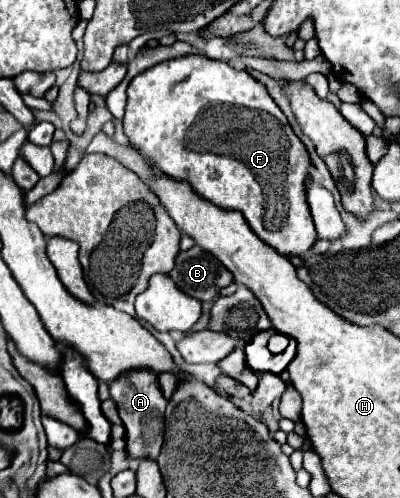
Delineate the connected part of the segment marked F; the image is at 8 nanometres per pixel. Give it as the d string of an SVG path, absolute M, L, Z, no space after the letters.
M202 54L172 58L148 68L128 86L124 132L154 168L176 180L188 180L194 190L212 204L242 212L254 234L280 254L300 256L316 242L306 200L306 180L312 158L292 132L282 110L270 98L266 86L246 70L236 70L224 60L212 60Z

